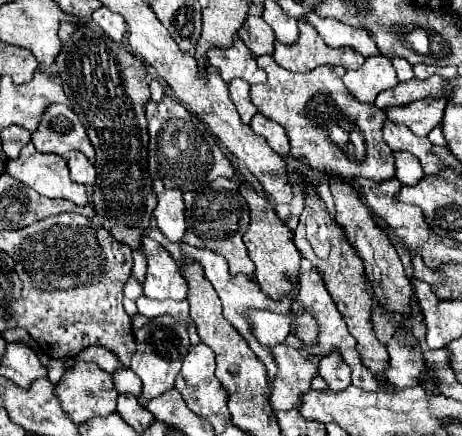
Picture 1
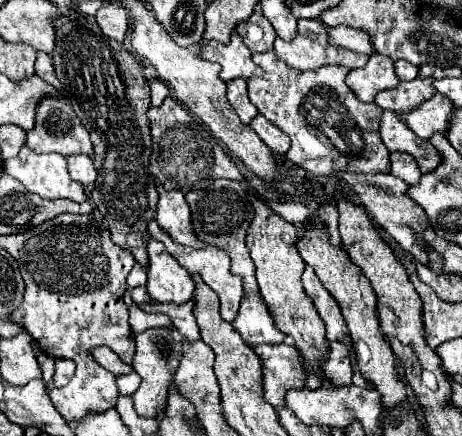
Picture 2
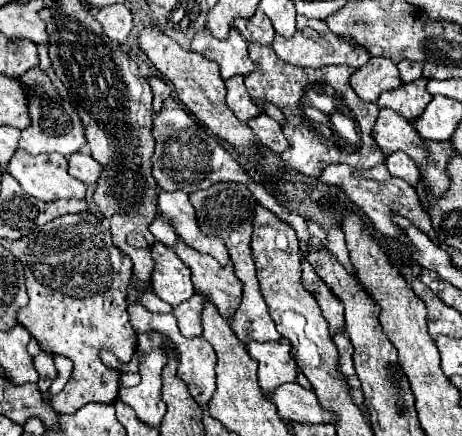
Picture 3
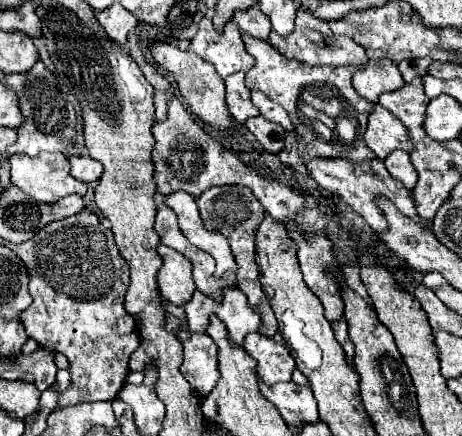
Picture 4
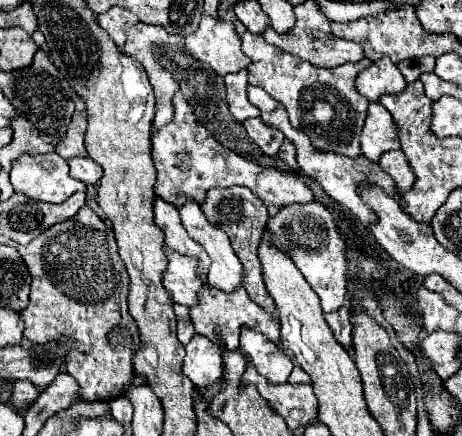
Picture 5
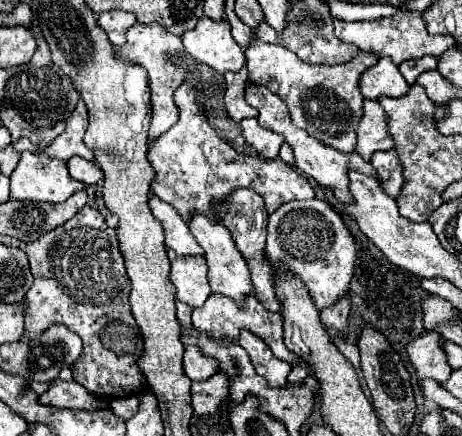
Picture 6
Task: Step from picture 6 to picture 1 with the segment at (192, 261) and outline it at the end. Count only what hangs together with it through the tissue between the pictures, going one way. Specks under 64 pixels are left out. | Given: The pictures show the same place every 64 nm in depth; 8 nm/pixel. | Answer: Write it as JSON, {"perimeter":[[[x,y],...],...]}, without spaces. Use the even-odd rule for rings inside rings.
{"perimeter":[[[148,236],[142,238],[142,254],[148,262],[146,278],[142,282],[144,296],[154,300],[186,300],[188,286],[174,258]]]}

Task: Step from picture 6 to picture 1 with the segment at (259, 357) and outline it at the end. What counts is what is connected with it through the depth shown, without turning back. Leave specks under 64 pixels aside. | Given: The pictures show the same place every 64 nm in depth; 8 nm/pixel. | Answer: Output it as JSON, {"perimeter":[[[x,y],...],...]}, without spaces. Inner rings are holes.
{"perimeter":[[[286,344],[274,346],[272,354],[276,356],[276,366],[278,366],[276,380],[270,380],[272,408],[276,412],[300,408],[300,400],[310,390],[318,366],[308,356],[296,352],[294,348],[288,348]]]}

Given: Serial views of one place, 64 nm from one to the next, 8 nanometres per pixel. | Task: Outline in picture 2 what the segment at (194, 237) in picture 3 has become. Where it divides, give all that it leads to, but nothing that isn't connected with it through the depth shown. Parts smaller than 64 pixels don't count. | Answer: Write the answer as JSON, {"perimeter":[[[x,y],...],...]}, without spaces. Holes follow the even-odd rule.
{"perimeter":[[[162,184],[156,186],[160,194],[158,210],[156,210],[156,222],[168,236],[178,242],[192,248],[206,248],[206,244],[200,244],[196,236],[192,236],[192,222],[190,222],[190,208],[184,200],[184,194],[180,190],[164,190]]]}

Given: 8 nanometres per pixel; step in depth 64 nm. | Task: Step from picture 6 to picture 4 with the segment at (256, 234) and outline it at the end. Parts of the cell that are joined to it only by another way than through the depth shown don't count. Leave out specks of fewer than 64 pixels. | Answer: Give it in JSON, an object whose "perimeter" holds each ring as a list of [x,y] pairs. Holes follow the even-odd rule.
{"perimeter":[[[212,186],[206,192],[202,192],[196,198],[204,228],[210,232],[220,232],[228,238],[234,260],[238,264],[238,288],[246,294],[248,298],[248,306],[256,312],[260,312],[262,318],[262,326],[258,328],[258,332],[266,338],[272,338],[276,334],[276,318],[274,312],[268,304],[268,298],[264,296],[262,288],[260,288],[260,280],[258,280],[258,266],[254,262],[254,242],[256,242],[256,228],[258,222],[264,218],[264,208],[262,204],[256,200],[256,196],[252,194],[250,188],[246,186]]]}

